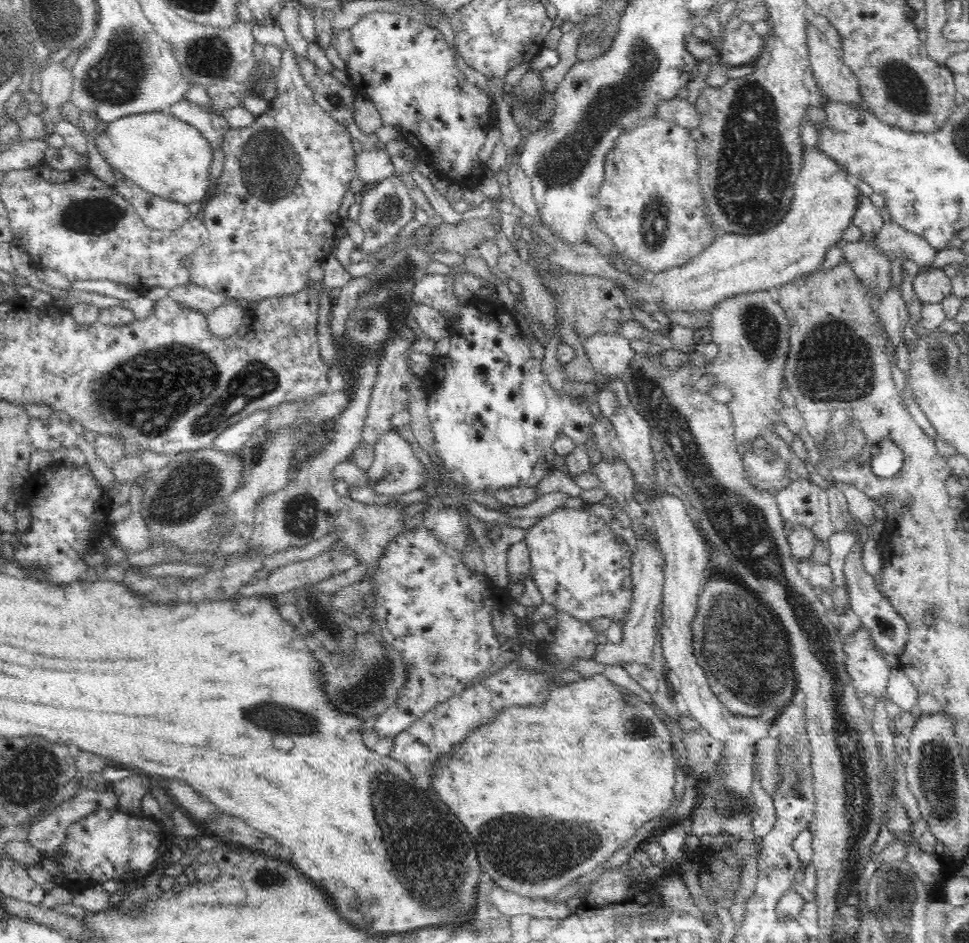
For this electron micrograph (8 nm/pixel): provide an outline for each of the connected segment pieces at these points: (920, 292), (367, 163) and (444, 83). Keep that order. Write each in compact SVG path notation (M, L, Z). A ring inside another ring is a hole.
M921 269L913 281L913 290L922 303L941 303L952 294L952 283L943 269Z
M365 147L362 154L355 155L355 173L366 185L373 185L395 173L390 155L385 149Z
M374 11L361 16L350 30L354 52L344 65L350 84L360 97L373 100L384 125L399 128L402 137L424 160L448 182L474 189L480 184L485 164L478 154L495 118L491 113L492 98L486 90L472 84L457 67L454 52L436 26L425 25L402 13Z

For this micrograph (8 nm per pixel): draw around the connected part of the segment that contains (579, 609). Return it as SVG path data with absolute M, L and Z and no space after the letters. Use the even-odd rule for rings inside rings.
M587 507L580 510L559 508L552 514L541 517L533 526L525 530L523 541L528 547L531 560L532 581L542 593L544 603L566 612L584 623L594 618L607 617L612 622L626 622L632 604L634 584L631 578L631 558L627 544L616 541L616 534L603 518Z

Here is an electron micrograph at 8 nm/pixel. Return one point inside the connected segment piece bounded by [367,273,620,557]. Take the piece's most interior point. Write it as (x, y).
(492, 429)

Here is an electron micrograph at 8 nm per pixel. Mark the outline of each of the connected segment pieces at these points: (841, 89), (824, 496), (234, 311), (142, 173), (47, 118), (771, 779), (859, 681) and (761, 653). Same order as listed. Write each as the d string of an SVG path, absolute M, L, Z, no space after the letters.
M807 23L806 32L809 61L824 99L858 105L868 111L868 106L862 103L858 79L842 60L841 51L827 41L827 36L816 25Z
M799 478L778 491L775 497L784 522L788 521L792 525L804 525L810 528L816 535L816 542L821 541L828 546L829 538L836 531L836 528L831 521L830 499L826 491L810 478Z
M235 299L224 302L207 316L209 331L218 338L236 336L244 317L245 309Z
M146 112L122 117L105 124L107 130L96 137L98 153L111 165L114 172L120 172L128 181L138 185L150 194L185 205L192 202L204 203L212 192L210 166L214 151L210 143L194 126L160 112Z
M62 62L45 64L40 71L41 81L40 99L44 111L40 116L46 123L46 141L54 132L54 125L61 120L61 106L71 101L71 88L73 85L73 71L64 67Z
M770 735L761 738L755 743L752 752L752 762L755 763L754 768L760 775L760 784L772 800L777 784L781 781L777 763L779 740L779 737L772 738Z
M861 627L844 638L844 644L846 670L858 694L872 694L877 699L887 694L892 668L873 647L871 632Z
M714 573L703 584L696 618L692 622L694 655L704 669L712 692L736 716L758 719L770 710L780 713L791 704L797 690L789 640L786 640L785 630L782 630L774 616L757 595L735 577Z

